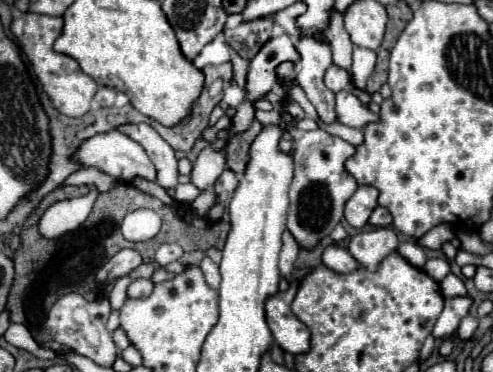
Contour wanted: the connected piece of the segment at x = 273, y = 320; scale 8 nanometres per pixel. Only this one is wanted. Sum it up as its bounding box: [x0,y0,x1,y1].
[266,267,312,355]

